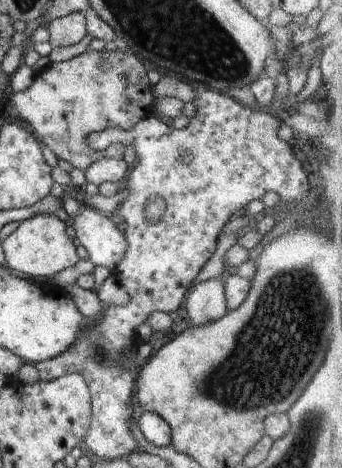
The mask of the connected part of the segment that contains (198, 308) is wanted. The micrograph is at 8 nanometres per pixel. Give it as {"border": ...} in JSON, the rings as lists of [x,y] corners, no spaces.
{"border":[[[221,276],[191,288],[185,300],[185,310],[195,327],[215,322],[225,316],[228,308]]]}

